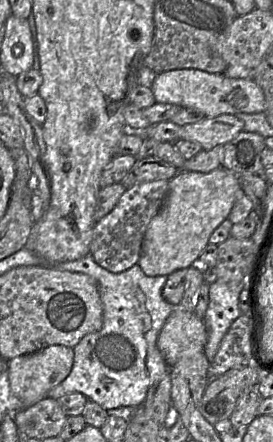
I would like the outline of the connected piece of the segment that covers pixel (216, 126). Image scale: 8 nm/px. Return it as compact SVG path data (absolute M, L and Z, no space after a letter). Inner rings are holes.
M234 114L205 117L196 123L181 126L177 139L197 142L202 149L221 147L244 130L244 123Z

